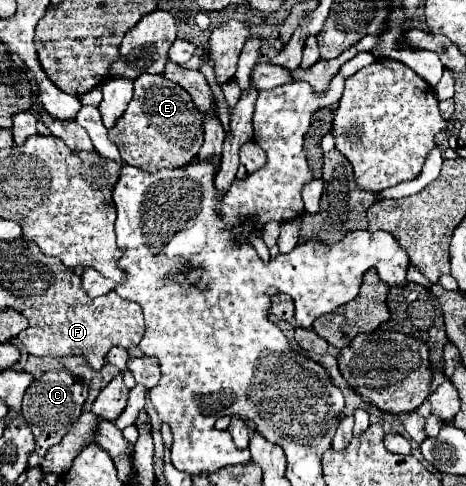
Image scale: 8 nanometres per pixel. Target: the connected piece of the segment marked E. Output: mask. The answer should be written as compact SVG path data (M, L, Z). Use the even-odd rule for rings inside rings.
M141 74L135 80L133 100L129 102L125 116L121 116L115 128L109 130L109 138L119 148L123 162L129 166L135 166L147 172L157 172L161 168L179 168L179 166L185 166L197 160L199 148L203 146L203 112L199 112L191 96L179 84L159 74Z

